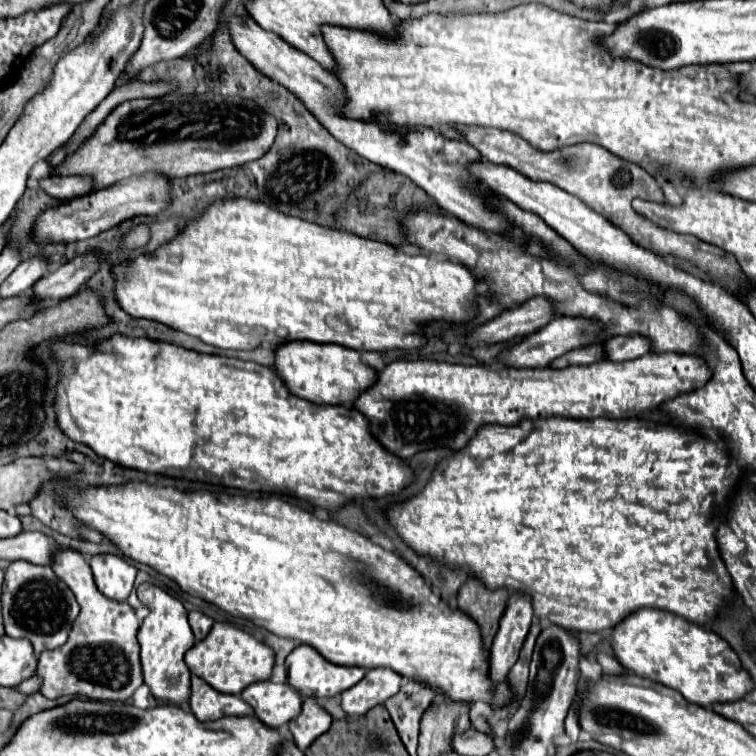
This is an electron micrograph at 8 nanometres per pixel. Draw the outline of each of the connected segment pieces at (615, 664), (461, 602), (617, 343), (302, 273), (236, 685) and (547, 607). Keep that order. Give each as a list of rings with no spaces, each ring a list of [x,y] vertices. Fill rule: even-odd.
[[[599,653],[597,659],[599,664],[602,666],[604,674],[616,675],[623,674],[625,672],[625,669],[613,656]]]
[[[468,578],[458,592],[458,608],[480,626],[484,650],[490,650],[492,646],[508,596],[508,592],[488,592],[478,580],[472,578]]]
[[[616,336],[606,342],[604,360],[624,362],[624,360],[634,360],[646,352],[648,352],[648,342],[644,340],[644,336]]]
[[[232,198],[232,200],[216,200],[210,206],[204,208],[204,212],[192,220],[188,226],[184,226],[170,242],[160,244],[152,254],[140,254],[138,258],[120,260],[112,264],[112,278],[114,278],[114,296],[116,302],[124,312],[128,312],[134,318],[146,318],[162,322],[174,330],[180,330],[188,336],[200,338],[202,342],[216,346],[216,348],[232,348],[232,350],[252,350],[260,346],[262,342],[270,342],[272,346],[278,346],[282,342],[290,340],[310,340],[310,342],[332,342],[340,344],[352,350],[394,350],[394,348],[418,348],[424,344],[424,338],[418,334],[418,324],[426,320],[452,320],[452,322],[468,322],[477,314],[476,278],[458,262],[442,260],[428,254],[404,254],[402,250],[396,250],[396,246],[362,238],[352,232],[336,230],[336,228],[324,228],[320,224],[306,222],[302,218],[286,216],[276,208],[270,208],[266,204],[260,204],[256,200],[246,198]]]
[[[216,622],[208,636],[194,644],[194,648],[186,654],[186,666],[192,674],[206,680],[214,690],[226,694],[240,694],[254,682],[270,680],[274,666],[274,652],[252,634],[234,628],[226,622]]]
[[[550,416],[550,418],[536,418],[536,420],[530,420],[530,418],[522,418],[518,424],[512,424],[512,426],[500,426],[500,424],[484,424],[478,428],[476,436],[468,442],[468,446],[464,446],[462,450],[454,452],[452,456],[446,456],[442,458],[436,468],[432,470],[430,474],[430,480],[426,482],[426,486],[422,488],[422,492],[418,492],[416,496],[404,500],[404,502],[392,502],[388,506],[384,506],[380,512],[382,516],[386,518],[386,522],[396,530],[396,534],[402,538],[402,542],[406,542],[416,554],[420,556],[426,556],[426,558],[432,558],[434,562],[446,566],[446,568],[452,568],[452,570],[466,570],[468,576],[474,576],[478,578],[488,590],[500,590],[500,588],[506,588],[510,592],[518,592],[518,594],[526,594],[532,598],[532,608],[534,608],[534,616],[540,618],[542,622],[546,624],[556,624],[560,628],[566,628],[566,630],[584,630],[584,632],[600,632],[600,630],[606,630],[606,628],[614,628],[624,616],[628,616],[630,612],[634,610],[640,610],[640,608],[658,608],[658,610],[668,610],[684,620],[690,620],[690,622],[696,622],[696,624],[708,624],[718,608],[730,600],[732,596],[732,580],[730,580],[730,574],[724,566],[724,562],[720,560],[720,552],[718,552],[718,542],[716,542],[716,522],[714,522],[714,510],[710,508],[708,504],[708,498],[710,496],[720,496],[720,498],[726,498],[730,494],[730,490],[734,488],[736,484],[736,466],[726,458],[724,454],[724,448],[720,442],[716,442],[714,438],[706,438],[706,436],[700,436],[700,434],[694,434],[694,432],[686,432],[684,428],[678,428],[678,426],[672,426],[668,422],[650,422],[650,420],[636,420],[636,418],[628,418],[628,420],[612,420],[612,418],[594,418],[594,420],[574,420],[574,418],[560,418],[560,416]]]

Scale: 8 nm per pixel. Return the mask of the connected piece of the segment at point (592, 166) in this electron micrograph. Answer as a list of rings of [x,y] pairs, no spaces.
[[[456,126],[456,128],[464,132],[464,138],[486,160],[490,160],[494,164],[514,166],[514,170],[520,170],[530,180],[552,182],[552,184],[560,186],[562,190],[578,196],[582,202],[592,206],[592,210],[600,212],[604,218],[608,218],[616,226],[624,228],[624,232],[628,232],[628,236],[632,240],[636,240],[640,246],[644,246],[660,256],[674,254],[678,258],[686,258],[692,264],[696,264],[698,268],[704,268],[704,272],[708,272],[722,284],[728,284],[732,290],[742,290],[742,286],[746,284],[746,276],[742,274],[742,270],[732,254],[728,254],[712,244],[704,244],[696,236],[680,236],[676,232],[664,230],[632,210],[630,202],[634,198],[664,202],[664,194],[662,194],[658,182],[648,172],[644,172],[638,164],[616,158],[612,152],[608,152],[606,148],[600,148],[596,144],[574,144],[574,146],[564,146],[562,150],[542,152],[514,132],[504,132],[504,130],[494,130],[494,128],[466,128],[466,126]]]

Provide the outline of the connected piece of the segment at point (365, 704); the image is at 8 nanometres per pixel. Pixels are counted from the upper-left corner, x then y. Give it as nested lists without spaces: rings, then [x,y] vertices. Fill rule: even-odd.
[[[372,668],[366,672],[360,684],[342,692],[342,708],[348,716],[364,716],[370,708],[384,704],[398,694],[402,676],[388,668]]]

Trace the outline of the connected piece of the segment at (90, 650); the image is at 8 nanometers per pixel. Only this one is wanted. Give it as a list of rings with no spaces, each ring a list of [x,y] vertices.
[[[64,550],[56,556],[56,564],[52,564],[54,572],[68,584],[74,592],[80,614],[68,642],[60,648],[48,650],[40,654],[38,660],[38,676],[42,678],[40,692],[46,698],[58,696],[86,696],[92,700],[114,700],[126,702],[142,680],[142,666],[138,662],[138,628],[140,620],[136,618],[134,608],[128,602],[112,602],[102,596],[92,580],[92,572],[88,560],[76,550]]]

